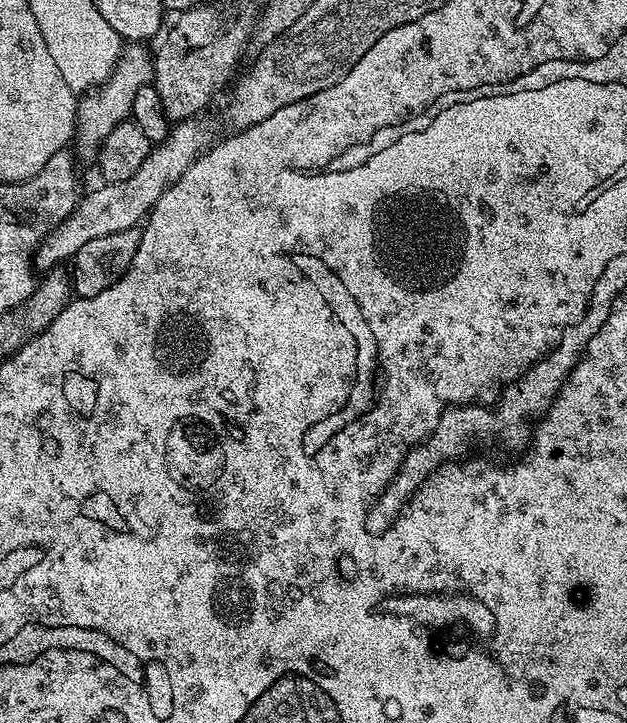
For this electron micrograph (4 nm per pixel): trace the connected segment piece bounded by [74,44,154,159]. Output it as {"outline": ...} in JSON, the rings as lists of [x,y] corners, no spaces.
{"outline":[[[142,44],[127,45],[106,83],[100,85],[97,91],[85,93],[77,101],[74,148],[82,157],[93,159],[97,155],[106,135],[110,134],[115,126],[131,117],[134,97],[138,90],[153,81],[152,58],[149,49],[147,52],[145,48],[147,47]]]}

